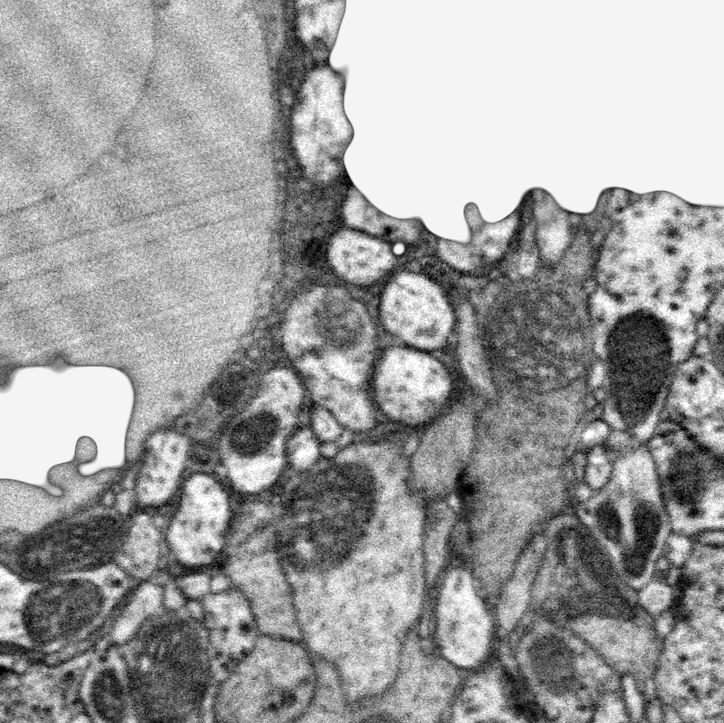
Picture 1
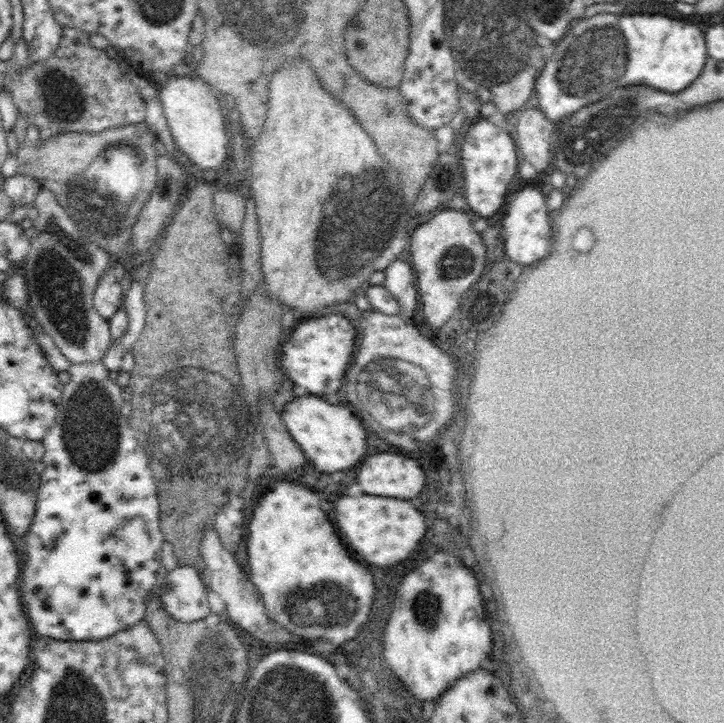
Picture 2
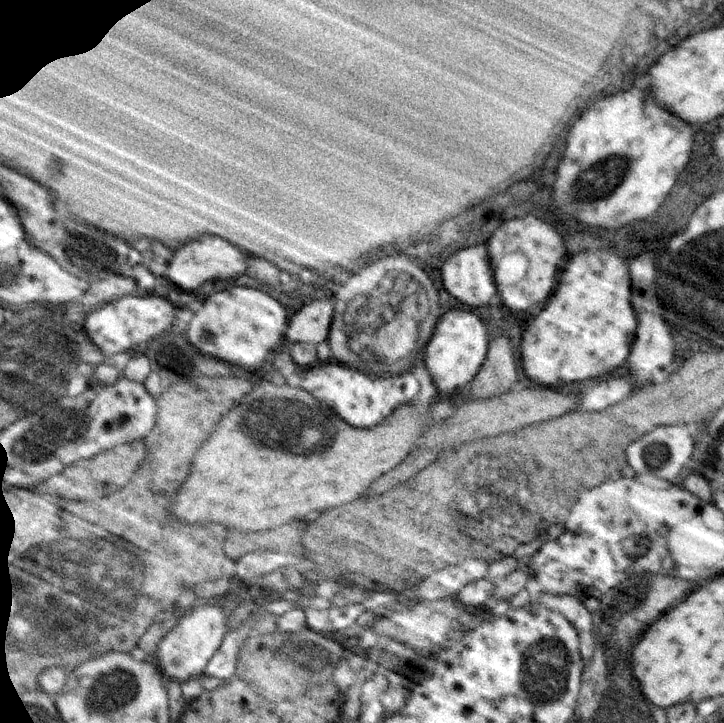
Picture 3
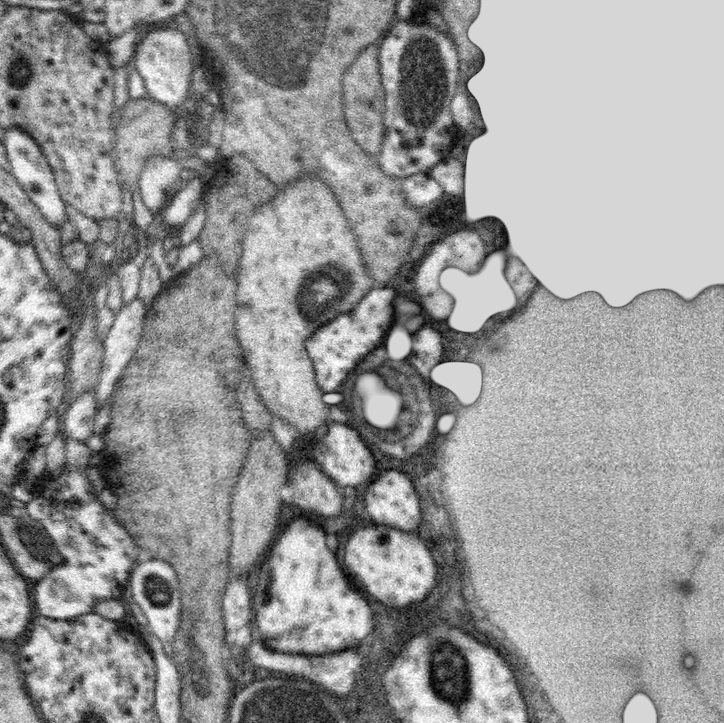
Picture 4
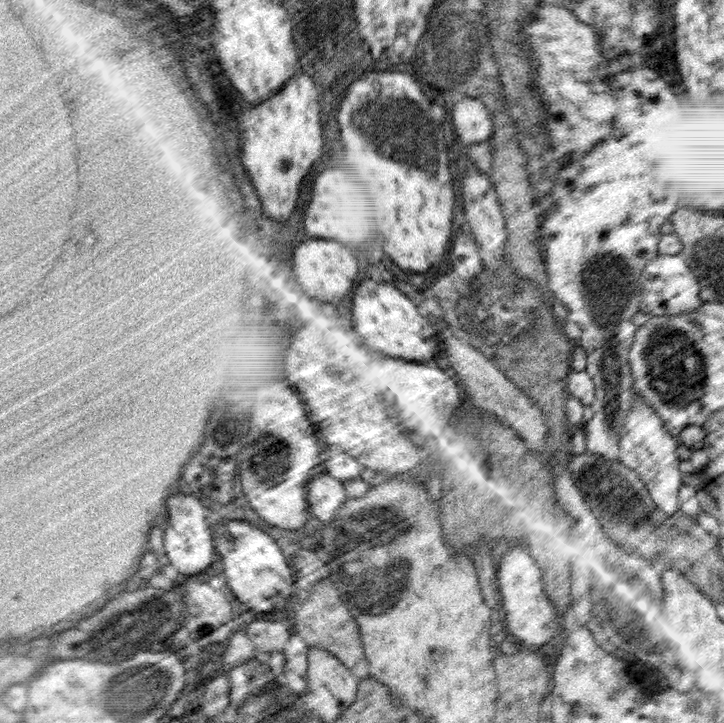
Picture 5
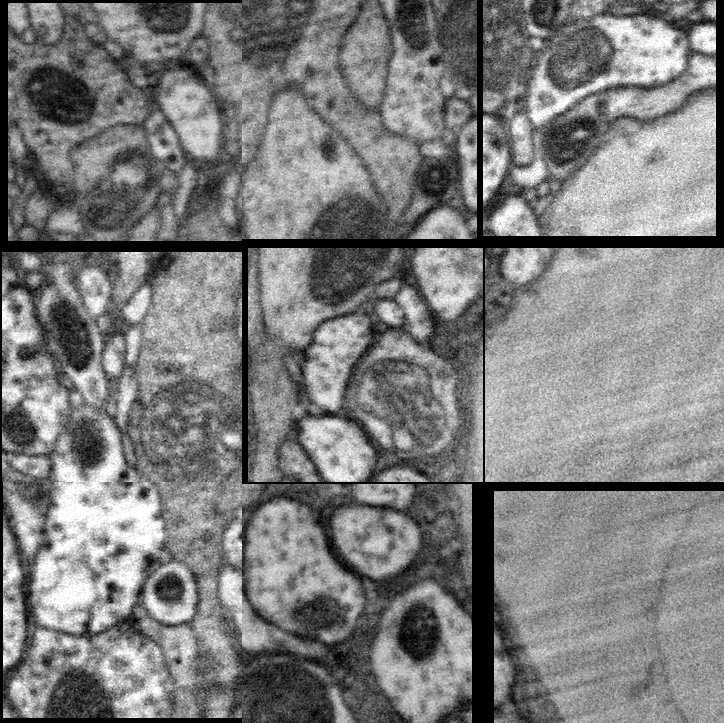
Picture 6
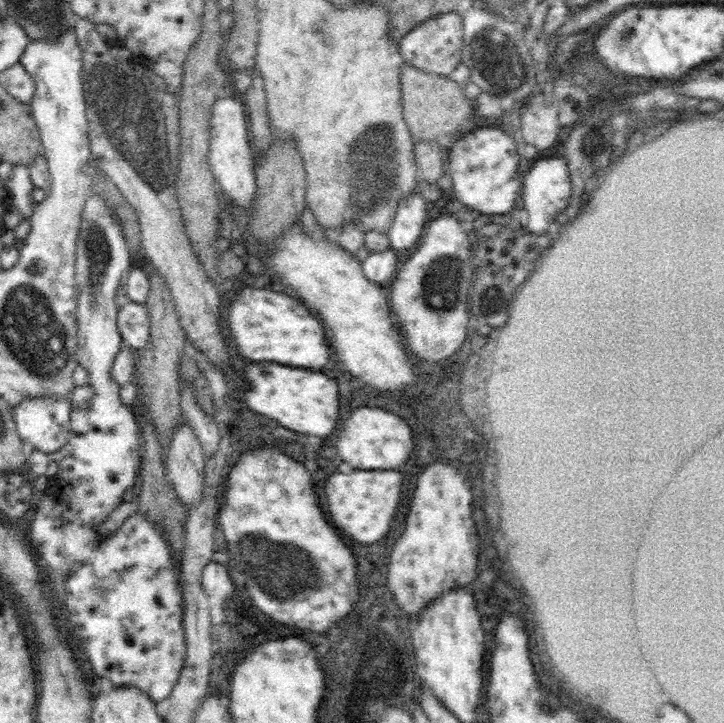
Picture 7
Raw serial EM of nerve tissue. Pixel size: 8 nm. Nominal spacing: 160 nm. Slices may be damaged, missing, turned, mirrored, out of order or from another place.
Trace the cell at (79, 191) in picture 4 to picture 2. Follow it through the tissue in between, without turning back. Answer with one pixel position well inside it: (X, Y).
(80, 90)

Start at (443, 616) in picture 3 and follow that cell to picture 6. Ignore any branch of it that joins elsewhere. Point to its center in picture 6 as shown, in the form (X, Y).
(133, 258)

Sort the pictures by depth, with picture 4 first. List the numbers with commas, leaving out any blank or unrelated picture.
4, 3, 6, 2, 1, 5, 7

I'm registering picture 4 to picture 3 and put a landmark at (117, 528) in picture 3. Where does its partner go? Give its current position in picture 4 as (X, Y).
(316, 77)

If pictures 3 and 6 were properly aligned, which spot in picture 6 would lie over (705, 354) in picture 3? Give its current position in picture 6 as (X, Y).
(236, 675)

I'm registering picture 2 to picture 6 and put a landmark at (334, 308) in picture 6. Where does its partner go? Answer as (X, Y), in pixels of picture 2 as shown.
(328, 302)

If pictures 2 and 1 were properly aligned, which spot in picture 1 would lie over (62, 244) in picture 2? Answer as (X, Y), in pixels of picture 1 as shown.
(629, 541)

